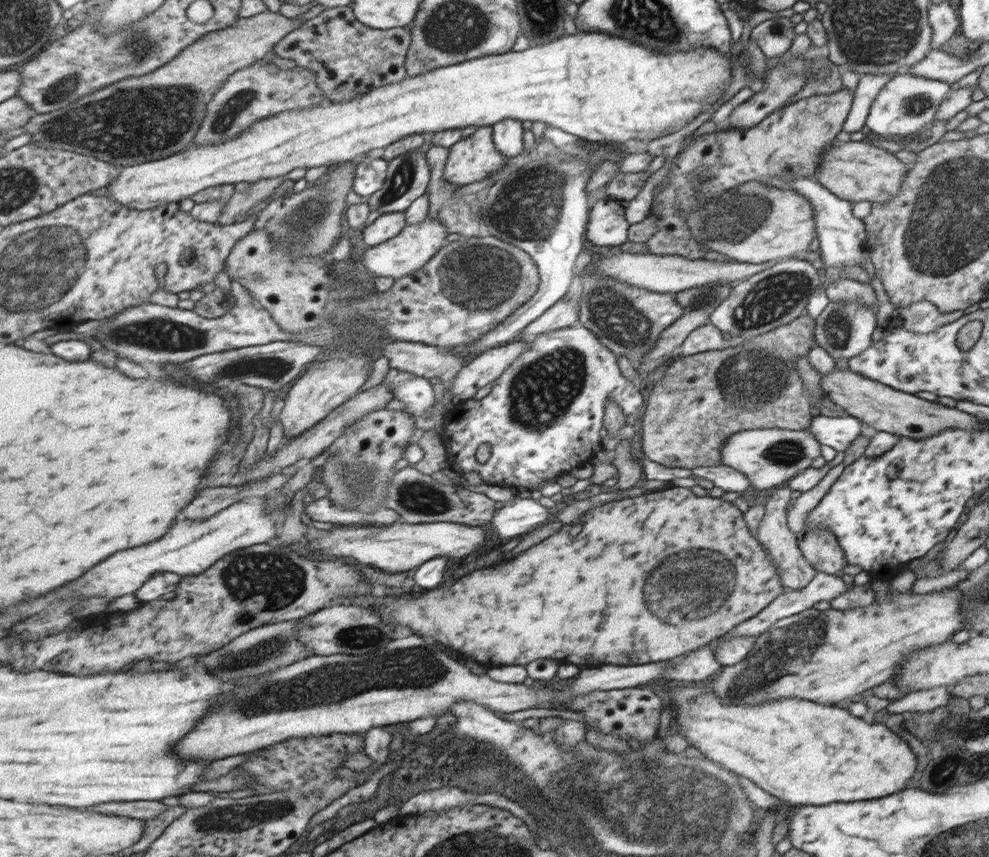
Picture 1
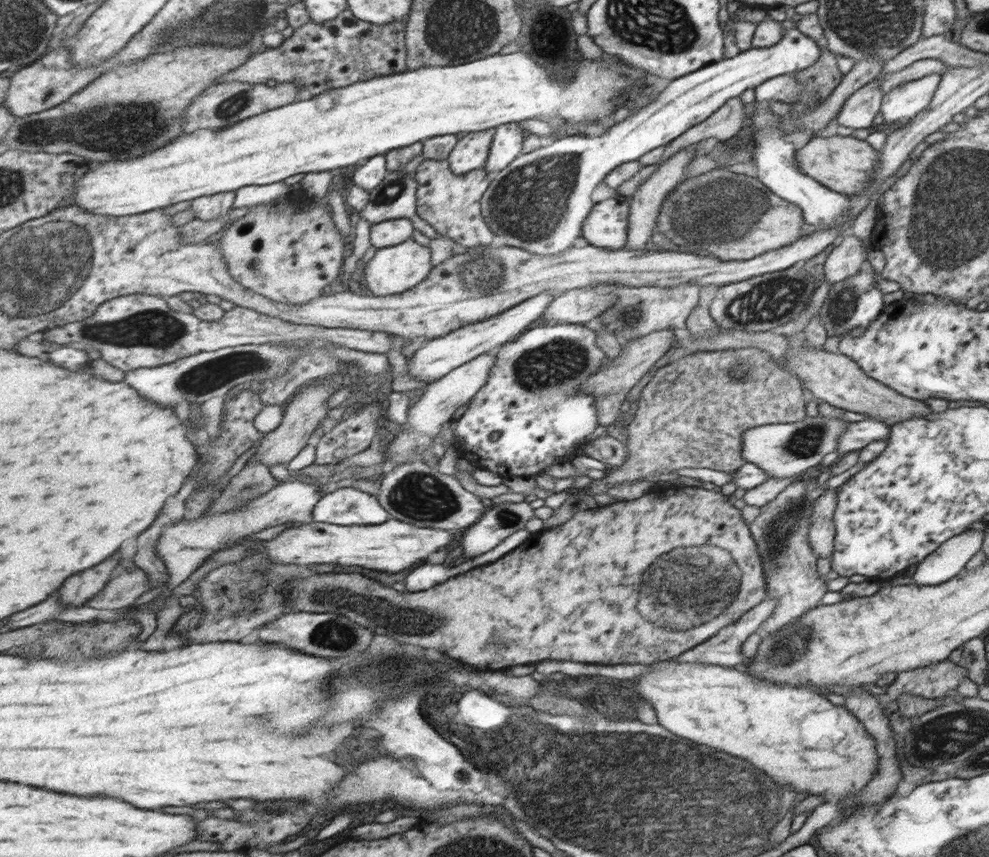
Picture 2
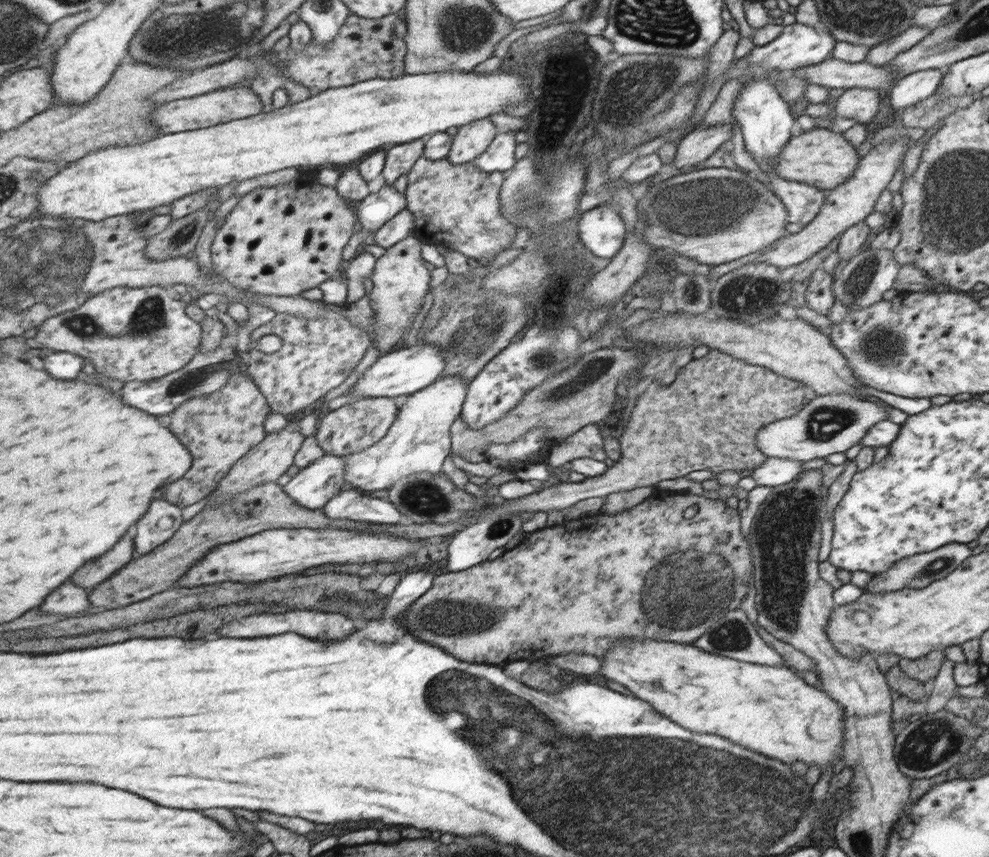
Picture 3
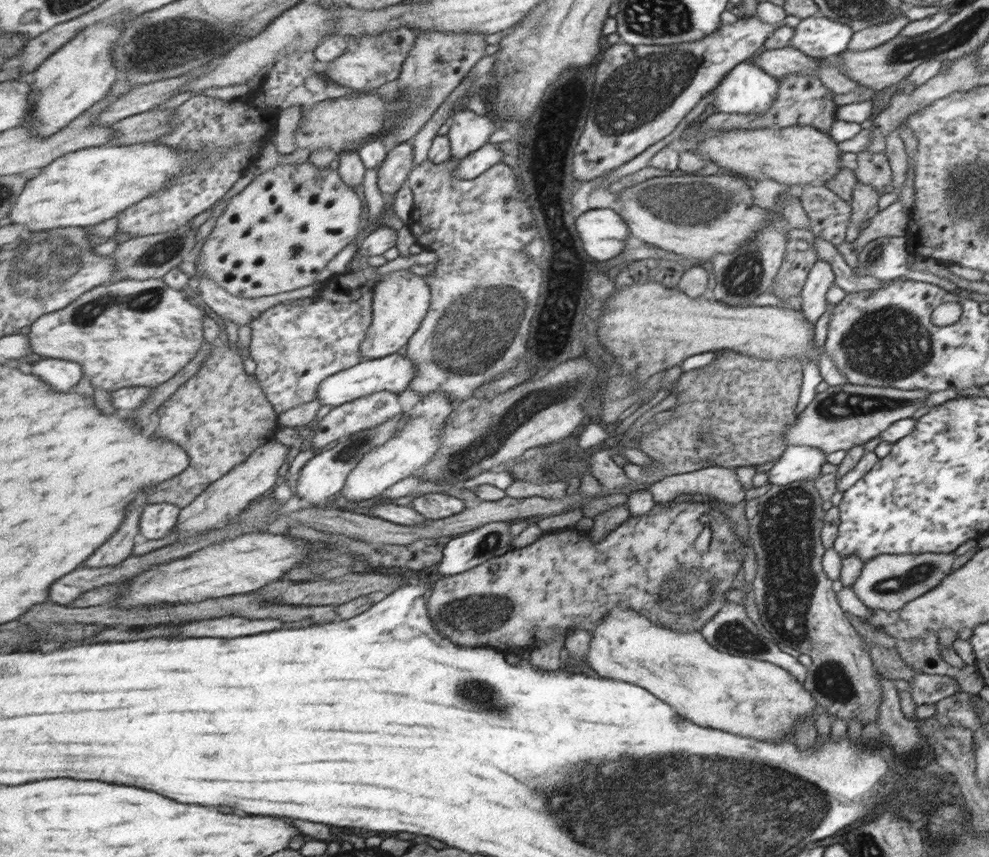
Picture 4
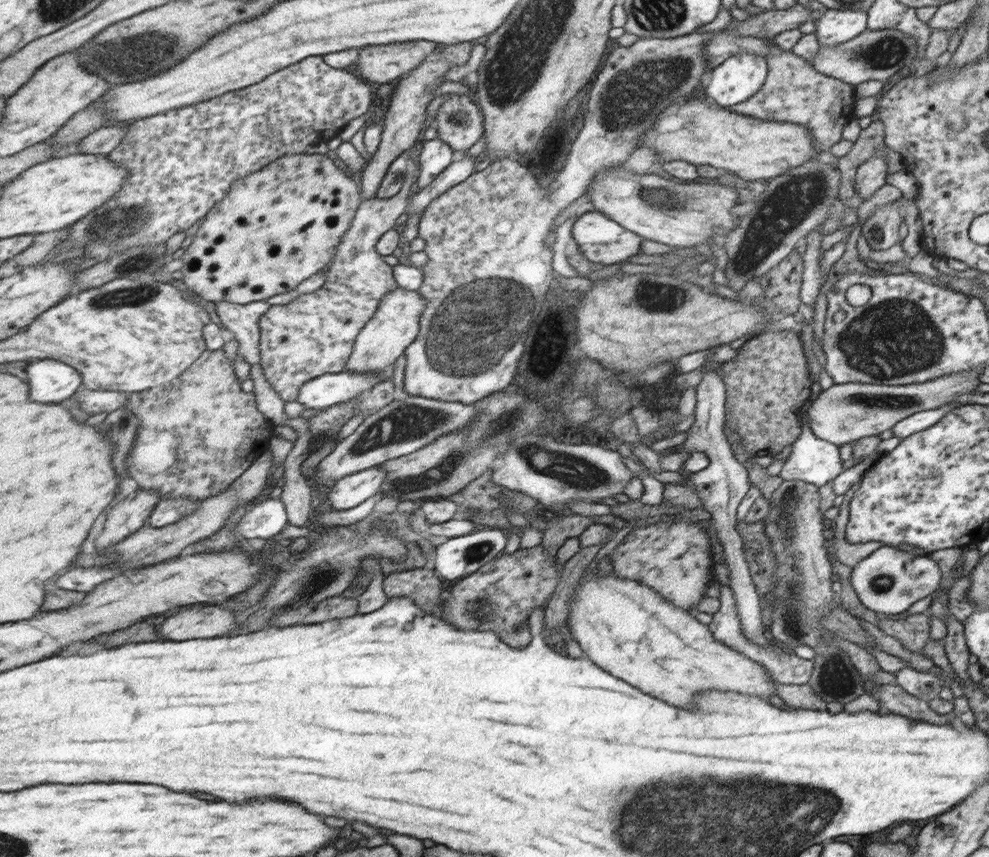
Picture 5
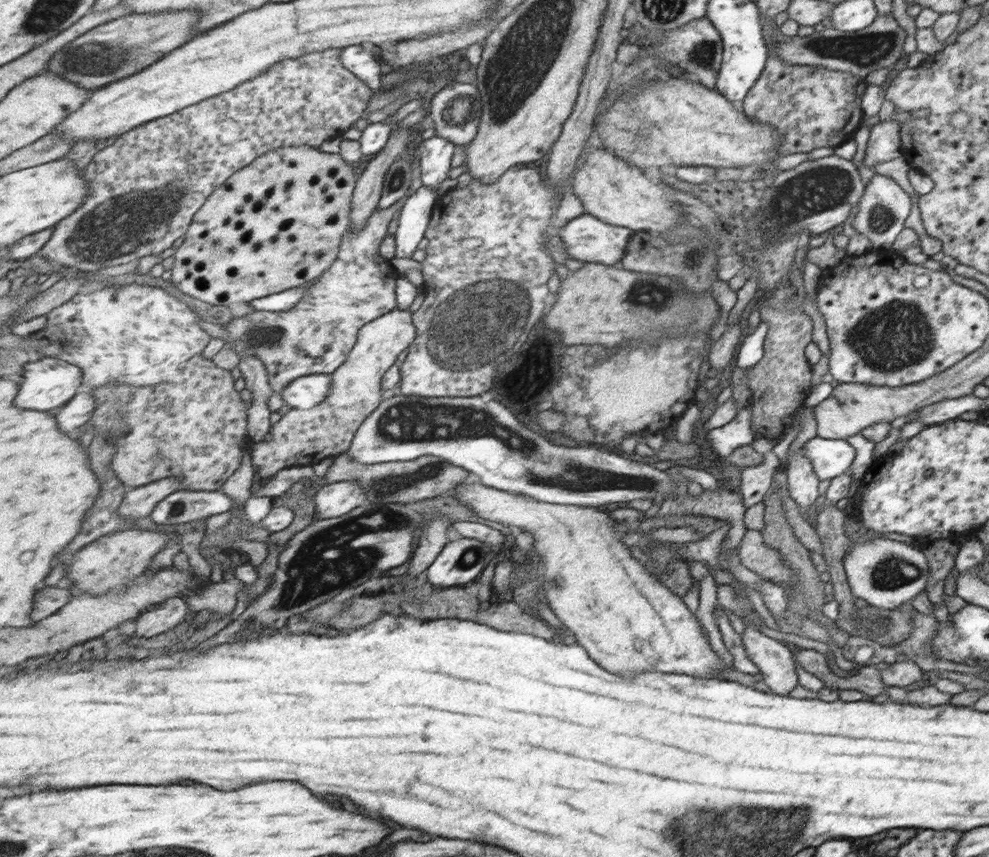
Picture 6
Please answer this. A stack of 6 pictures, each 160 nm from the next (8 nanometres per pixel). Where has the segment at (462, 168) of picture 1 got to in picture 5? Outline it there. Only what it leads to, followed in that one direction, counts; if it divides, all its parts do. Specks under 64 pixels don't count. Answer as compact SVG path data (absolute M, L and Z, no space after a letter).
M451 94L436 113L438 136L458 155L484 135L483 114L470 95Z

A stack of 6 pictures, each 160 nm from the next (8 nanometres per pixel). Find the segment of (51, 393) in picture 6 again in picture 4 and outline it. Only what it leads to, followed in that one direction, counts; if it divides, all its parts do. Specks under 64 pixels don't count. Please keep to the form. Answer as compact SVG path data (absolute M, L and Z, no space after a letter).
M41 358L32 364L32 370L33 374L41 376L45 382L49 382L55 390L61 390L61 392L69 392L85 375L78 362L66 358Z

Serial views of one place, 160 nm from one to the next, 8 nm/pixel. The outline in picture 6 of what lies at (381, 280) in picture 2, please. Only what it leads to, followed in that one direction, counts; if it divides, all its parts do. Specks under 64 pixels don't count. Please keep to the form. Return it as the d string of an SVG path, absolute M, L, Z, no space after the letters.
M399 306L363 326L348 360L331 372L331 392L327 399L311 409L291 409L273 425L271 441L253 445L251 457L259 468L259 476L271 478L280 470L312 466L323 458L346 453L365 419L371 419L371 414L382 404L385 373L397 362L401 352L411 348L416 336L414 313Z

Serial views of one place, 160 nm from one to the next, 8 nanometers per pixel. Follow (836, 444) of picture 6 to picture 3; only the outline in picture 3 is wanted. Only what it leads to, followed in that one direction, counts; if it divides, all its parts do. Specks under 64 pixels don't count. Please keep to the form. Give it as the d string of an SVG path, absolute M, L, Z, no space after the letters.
M766 458L752 469L750 476L757 486L784 485L799 476L802 463L788 458Z

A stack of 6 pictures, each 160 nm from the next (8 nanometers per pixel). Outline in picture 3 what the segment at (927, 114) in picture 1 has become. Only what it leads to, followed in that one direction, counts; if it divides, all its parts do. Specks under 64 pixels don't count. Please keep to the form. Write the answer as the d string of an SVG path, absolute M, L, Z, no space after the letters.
M939 68L917 70L897 79L889 94L893 110L903 111L907 106L913 107L920 100L935 93L943 71Z

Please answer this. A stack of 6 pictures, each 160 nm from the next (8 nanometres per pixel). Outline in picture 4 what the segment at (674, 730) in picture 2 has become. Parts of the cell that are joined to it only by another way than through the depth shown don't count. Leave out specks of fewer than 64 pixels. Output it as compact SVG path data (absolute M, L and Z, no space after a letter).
M617 605L613 607L605 618L601 619L601 622L597 623L597 627L593 628L593 633L590 634L589 649L587 652L586 660L591 670L595 670L595 673L601 674L603 678L617 678L621 682L629 682L629 684L635 684L635 686L644 687L649 694L656 695L658 699L663 702L669 702L669 706L673 706L673 710L677 710L677 714L689 722L697 722L697 726L705 726L705 728L717 728L717 730L725 730L725 732L731 732L731 734L737 734L737 736L747 736L747 738L753 738L753 740L765 740L765 742L777 742L781 740L785 734L793 732L797 720L800 718L813 718L813 712L818 710L818 702L814 699L812 694L805 689L797 679L793 678L788 671L775 666L772 663L757 660L757 658L745 657L741 655L732 655L723 653L720 650L715 650L707 642L705 642L704 636L699 634L699 631L691 631L687 633L677 632L673 629L667 629L661 627L660 624L656 624L652 620L647 619L639 613L629 610L625 605Z

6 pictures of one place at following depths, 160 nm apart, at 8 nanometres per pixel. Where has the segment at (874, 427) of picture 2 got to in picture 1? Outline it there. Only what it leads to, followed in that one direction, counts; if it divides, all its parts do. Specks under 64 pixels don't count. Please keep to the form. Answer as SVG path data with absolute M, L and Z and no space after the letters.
M817 415L806 428L820 444L830 446L833 450L843 451L861 435L860 422L855 417L827 417Z

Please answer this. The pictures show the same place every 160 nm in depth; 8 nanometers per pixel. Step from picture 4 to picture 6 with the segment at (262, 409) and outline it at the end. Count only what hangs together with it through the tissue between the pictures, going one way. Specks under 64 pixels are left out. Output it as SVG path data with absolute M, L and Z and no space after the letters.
M201 355L194 356L183 368L177 370L175 376L169 382L161 382L161 384L153 384L153 386L129 386L128 384L120 384L120 382L112 382L112 384L95 389L95 392L97 394L97 409L95 418L91 421L93 430L107 430L109 434L113 435L114 441L117 440L116 453L111 459L111 469L117 473L127 488L145 486L163 478L180 478L185 490L219 491L223 488L227 480L235 474L235 470L241 468L243 456L246 456L248 449L253 447L250 443L251 436L248 434L249 411L252 402L243 402L241 394L235 388L235 378L231 376L230 370L218 368L212 359L204 358Z

